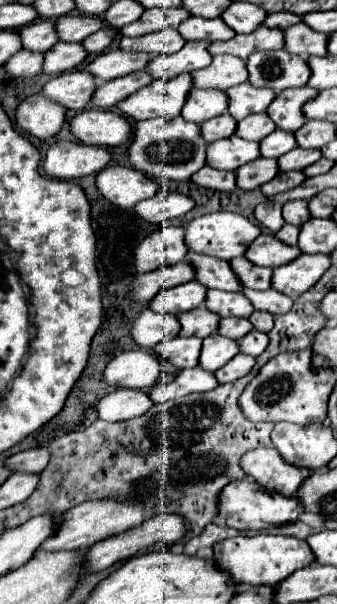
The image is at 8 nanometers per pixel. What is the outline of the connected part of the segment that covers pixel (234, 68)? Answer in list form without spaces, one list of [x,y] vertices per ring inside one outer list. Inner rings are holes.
[[[215,55],[213,63],[205,67],[203,71],[193,71],[193,85],[201,89],[229,89],[235,85],[241,85],[249,79],[249,71],[245,67],[243,59],[237,59],[233,55]],[[197,83],[231,83],[231,85],[197,85]]]

